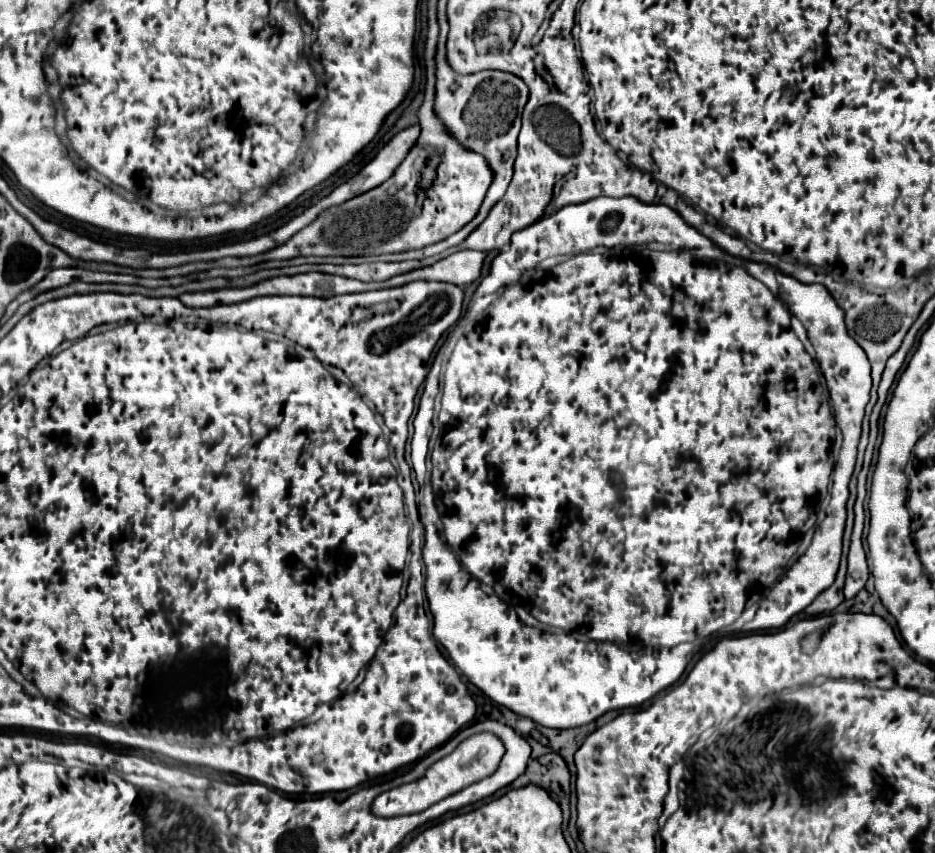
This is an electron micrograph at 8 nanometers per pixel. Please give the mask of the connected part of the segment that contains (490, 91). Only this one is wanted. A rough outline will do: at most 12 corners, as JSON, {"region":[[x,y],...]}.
{"region":[[439,16],[435,112],[495,180],[479,214],[429,256],[459,246],[503,198],[527,84],[499,70],[459,76]]}

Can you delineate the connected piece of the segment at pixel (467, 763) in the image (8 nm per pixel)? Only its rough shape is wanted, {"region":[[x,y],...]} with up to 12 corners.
{"region":[[481,732],[435,762],[423,778],[383,792],[377,816],[423,812],[491,776],[503,758]]}

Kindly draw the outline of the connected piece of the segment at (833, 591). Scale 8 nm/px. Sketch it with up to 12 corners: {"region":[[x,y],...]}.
{"region":[[847,554],[837,572],[837,580],[805,610],[809,616],[835,610],[843,598]]}

